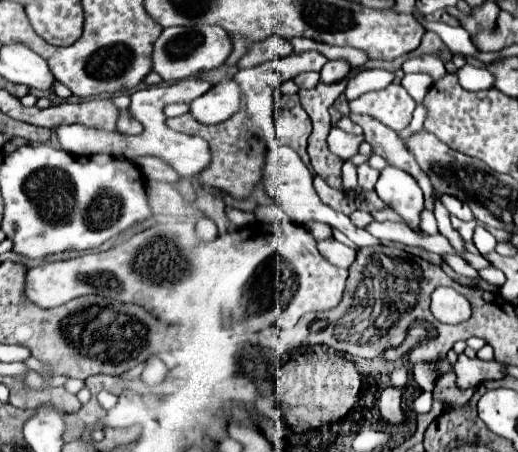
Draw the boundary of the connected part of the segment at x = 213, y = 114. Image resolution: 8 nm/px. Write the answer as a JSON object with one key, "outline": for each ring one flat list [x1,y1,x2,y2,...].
{"outline":[[235,79,213,85,205,95,191,103,191,113,199,123,215,125,235,115,241,107,241,89]]}

